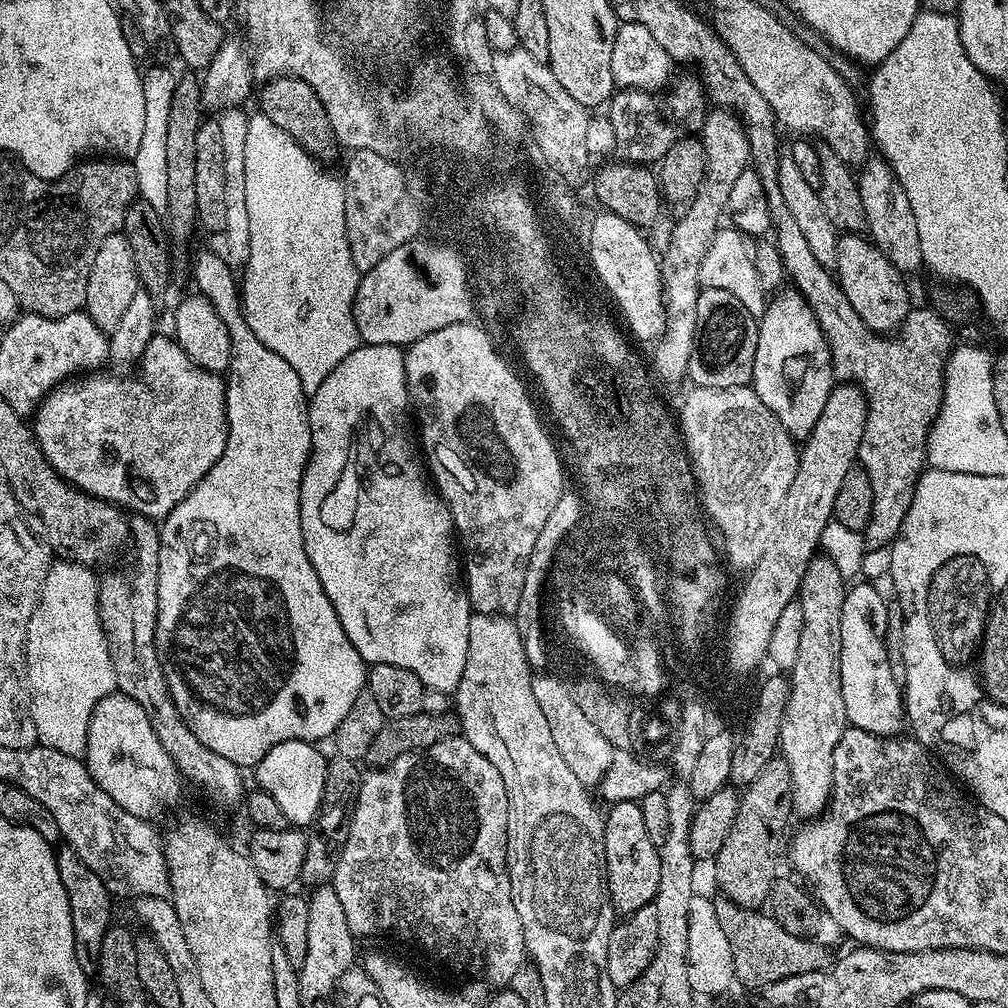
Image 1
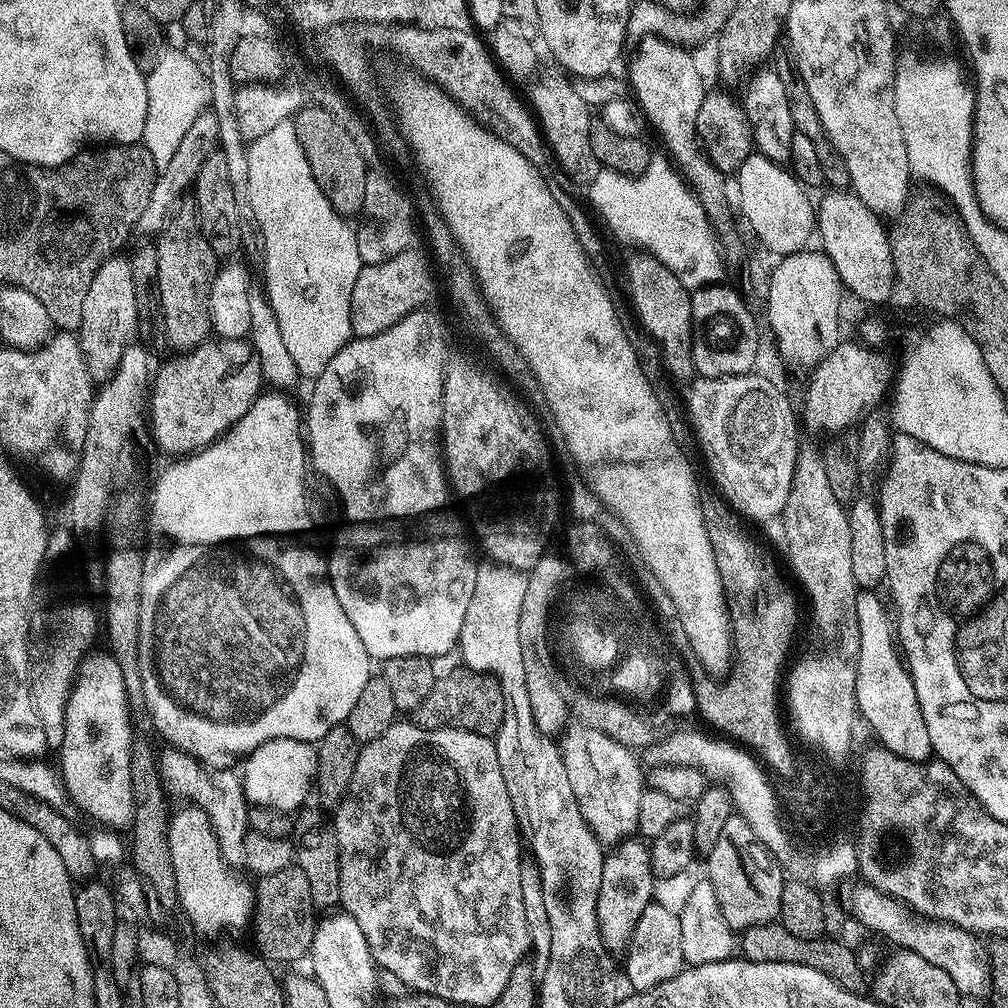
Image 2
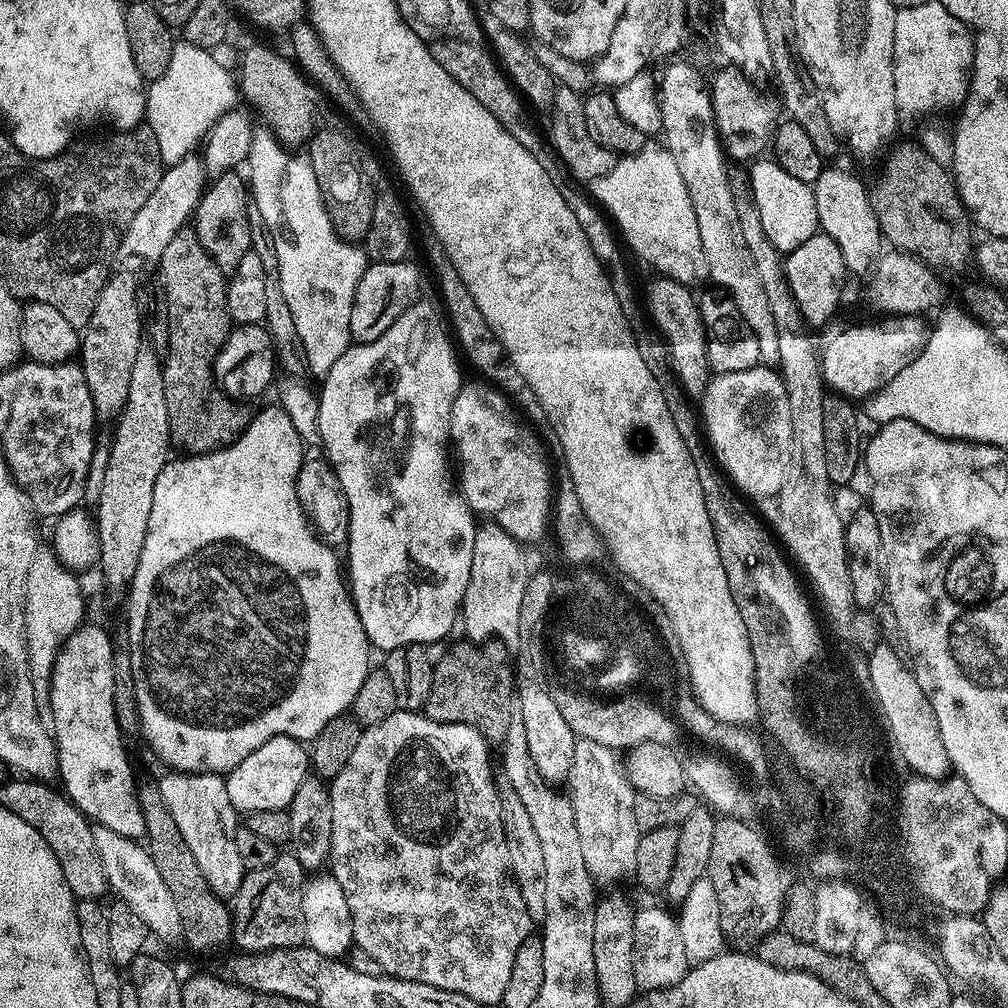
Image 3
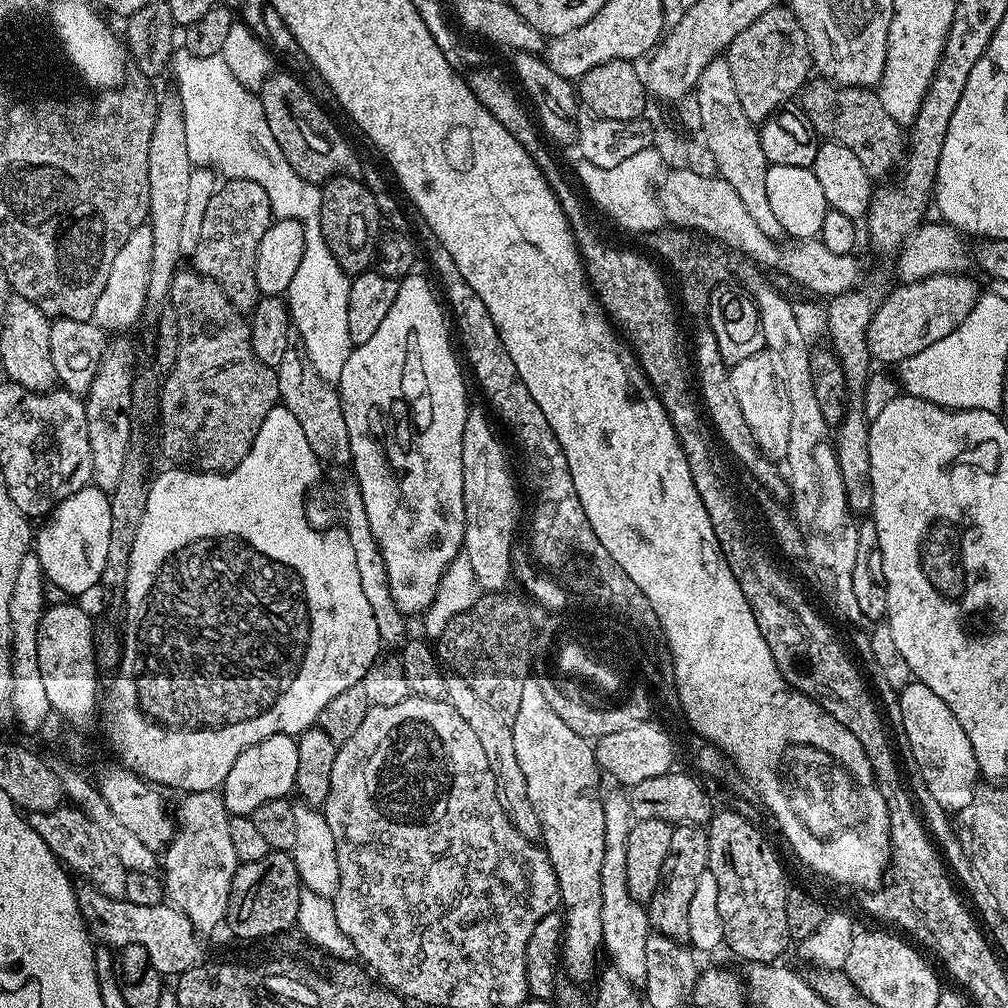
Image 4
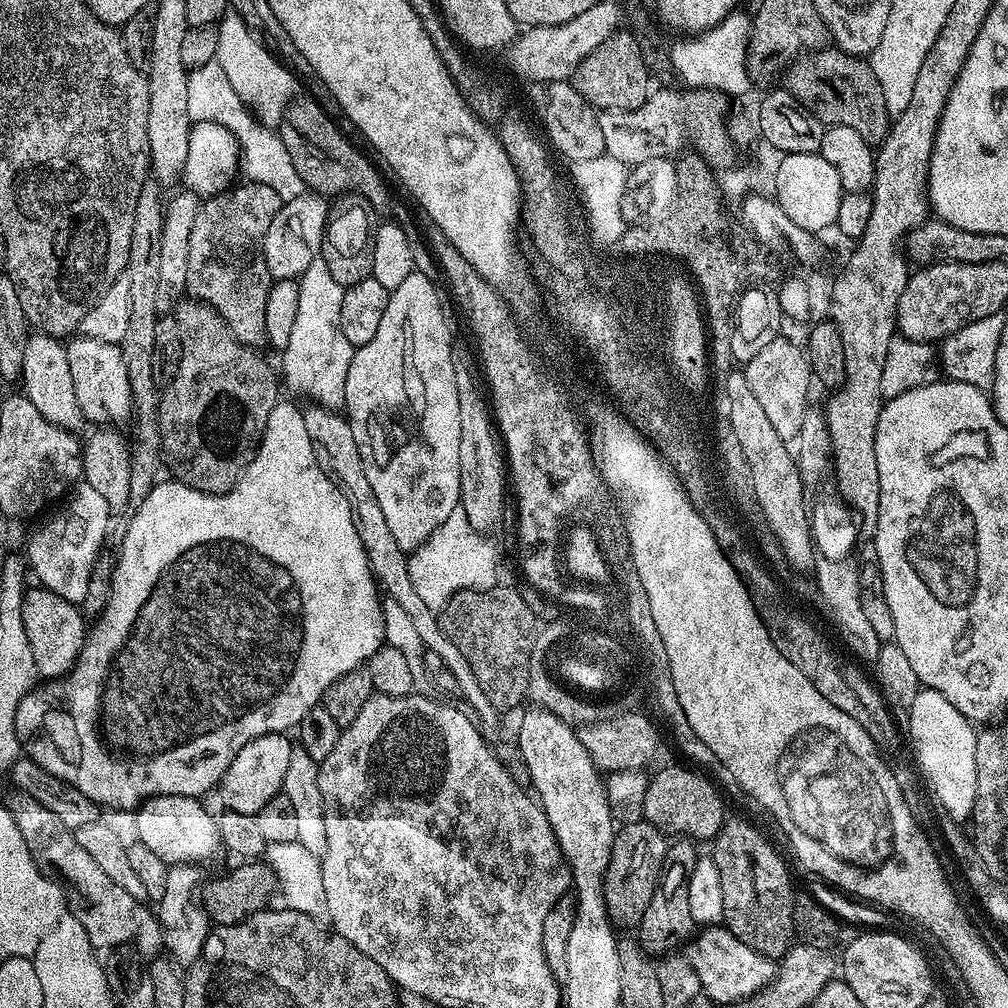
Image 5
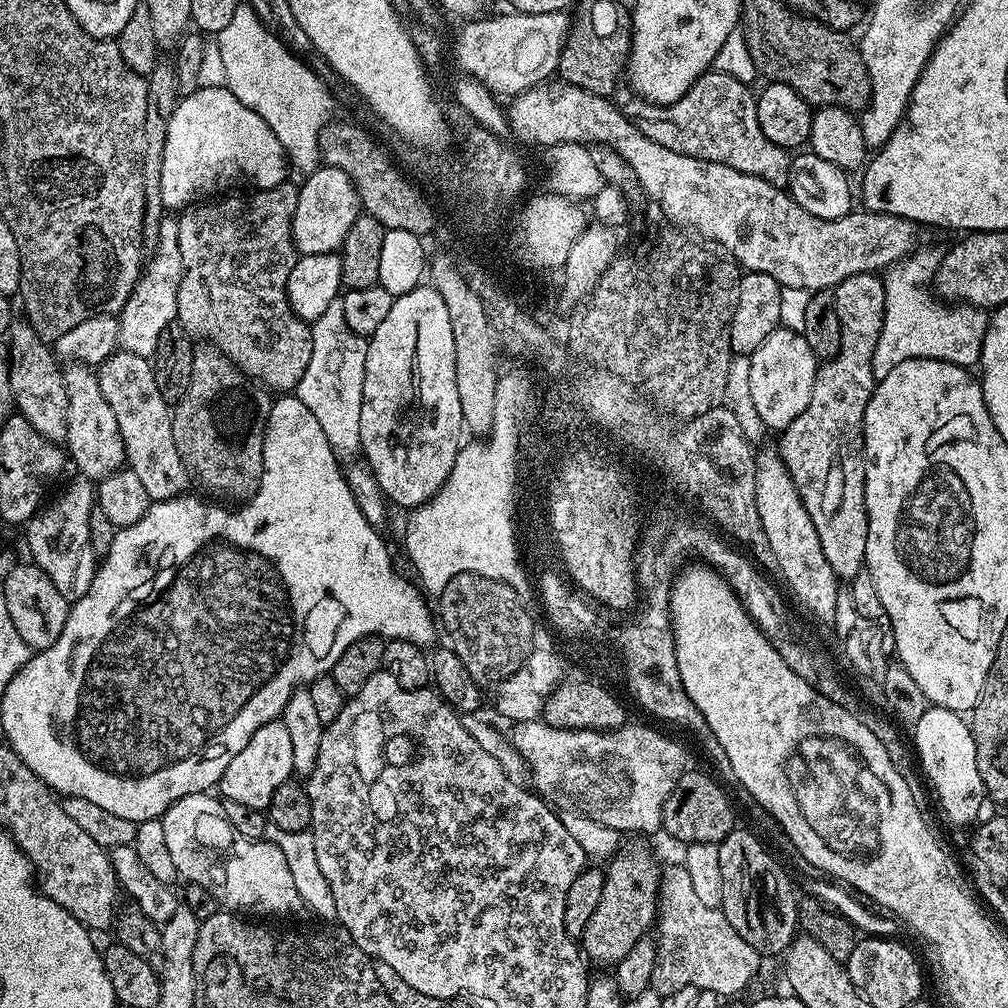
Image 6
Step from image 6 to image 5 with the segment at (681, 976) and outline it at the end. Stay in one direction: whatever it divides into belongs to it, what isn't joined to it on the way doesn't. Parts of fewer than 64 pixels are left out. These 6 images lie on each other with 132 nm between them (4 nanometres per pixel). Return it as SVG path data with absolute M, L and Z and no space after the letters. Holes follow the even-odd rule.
M708 926L697 931L687 941L686 959L694 966L694 974L698 974L698 982L703 995L713 1005L731 1006L739 1000L749 999L768 987L776 978L777 961L768 956L758 954L758 950L750 950L746 942L742 942L724 926Z

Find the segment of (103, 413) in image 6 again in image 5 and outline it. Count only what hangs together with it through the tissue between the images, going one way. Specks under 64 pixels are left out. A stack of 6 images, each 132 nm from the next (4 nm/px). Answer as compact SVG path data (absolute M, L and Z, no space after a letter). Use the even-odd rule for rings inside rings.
M36 332L25 339L20 353L19 377L22 381L24 380L23 395L27 396L30 402L34 402L34 407L37 408L38 414L42 414L42 418L69 430L79 429L78 426L82 424L82 417L78 398L74 398L74 382L70 379L70 362L66 362L66 347L57 337L47 336L45 332Z

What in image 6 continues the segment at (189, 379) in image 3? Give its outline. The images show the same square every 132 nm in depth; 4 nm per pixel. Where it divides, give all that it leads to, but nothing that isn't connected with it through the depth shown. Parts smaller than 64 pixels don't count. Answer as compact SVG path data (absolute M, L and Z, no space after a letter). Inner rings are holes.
M200 346L195 349L193 354L193 372L192 380L185 388L180 400L177 400L172 408L172 425L174 426L174 446L178 446L178 454L182 458L182 462L190 473L191 479L196 480L208 492L213 492L216 496L225 496L228 500L240 500L236 502L247 502L252 499L252 495L258 490L260 479L264 473L264 431L268 425L268 415L272 409L273 397L267 388L260 387L256 381L244 375L233 362L223 352L211 346Z

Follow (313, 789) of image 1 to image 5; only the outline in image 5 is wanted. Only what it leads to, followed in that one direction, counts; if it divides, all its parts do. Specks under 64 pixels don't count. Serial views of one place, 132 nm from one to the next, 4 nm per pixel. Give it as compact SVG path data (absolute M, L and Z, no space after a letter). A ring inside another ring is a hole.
M282 732L274 734L262 734L262 738L254 738L254 742L246 742L242 750L230 762L226 774L218 785L221 805L230 810L238 810L238 814L250 814L255 816L270 798L281 795L286 778L286 769L290 762L290 750L293 748L293 741Z

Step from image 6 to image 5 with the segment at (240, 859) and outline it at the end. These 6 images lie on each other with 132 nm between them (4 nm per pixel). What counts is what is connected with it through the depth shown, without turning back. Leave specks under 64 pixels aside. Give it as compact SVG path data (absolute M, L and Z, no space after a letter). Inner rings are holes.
M154 796L135 809L136 836L169 866L178 864L203 865L222 852L216 816L208 813L194 796Z

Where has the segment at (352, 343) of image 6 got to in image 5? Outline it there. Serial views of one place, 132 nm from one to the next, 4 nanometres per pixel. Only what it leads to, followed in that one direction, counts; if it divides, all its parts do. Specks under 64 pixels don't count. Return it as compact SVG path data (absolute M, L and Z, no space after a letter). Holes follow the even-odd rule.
M318 258L314 262L310 262L308 269L298 278L300 290L298 292L298 318L294 318L294 330L290 330L290 342L282 350L284 356L284 372L282 368L282 380L285 385L288 384L296 392L301 392L304 396L309 396L309 401L315 402L319 407L331 408L333 410L343 409L344 395L346 394L346 370L350 370L350 362L352 361L352 353L354 351L352 344L346 342L346 334L342 334L342 298L344 297L345 288L338 282L334 282L334 274L330 274L330 269L326 267L326 262L323 258Z

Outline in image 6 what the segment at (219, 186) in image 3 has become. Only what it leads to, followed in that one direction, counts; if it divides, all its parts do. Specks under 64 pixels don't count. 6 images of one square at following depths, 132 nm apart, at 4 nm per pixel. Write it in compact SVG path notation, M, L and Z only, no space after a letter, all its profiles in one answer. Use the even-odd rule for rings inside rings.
M285 182L274 186L273 188L262 188L253 191L252 196L236 196L240 194L228 194L223 198L213 199L211 202L197 202L181 211L178 216L178 250L182 250L182 282L178 286L178 310L176 311L176 320L179 321L181 327L185 329L188 335L195 338L200 342L207 342L211 347L217 348L220 352L223 352L225 356L228 356L233 362L236 363L237 368L240 369L244 375L250 379L256 381L257 384L262 388L267 388L269 393L272 394L288 394L296 389L298 382L302 378L302 374L306 374L306 366L310 366L310 354L312 353L312 330L311 327L305 321L300 320L292 313L292 308L288 305L288 295L286 294L286 282L290 278L290 270L296 264L298 259L298 253L296 251L296 245L292 243L292 218L294 216L294 206L298 206L298 188L297 185L292 182Z

